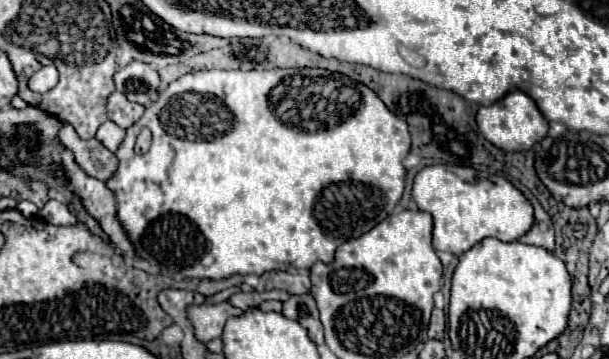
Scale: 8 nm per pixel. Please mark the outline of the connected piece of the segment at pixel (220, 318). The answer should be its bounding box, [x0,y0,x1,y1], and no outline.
[189,302,243,342]

